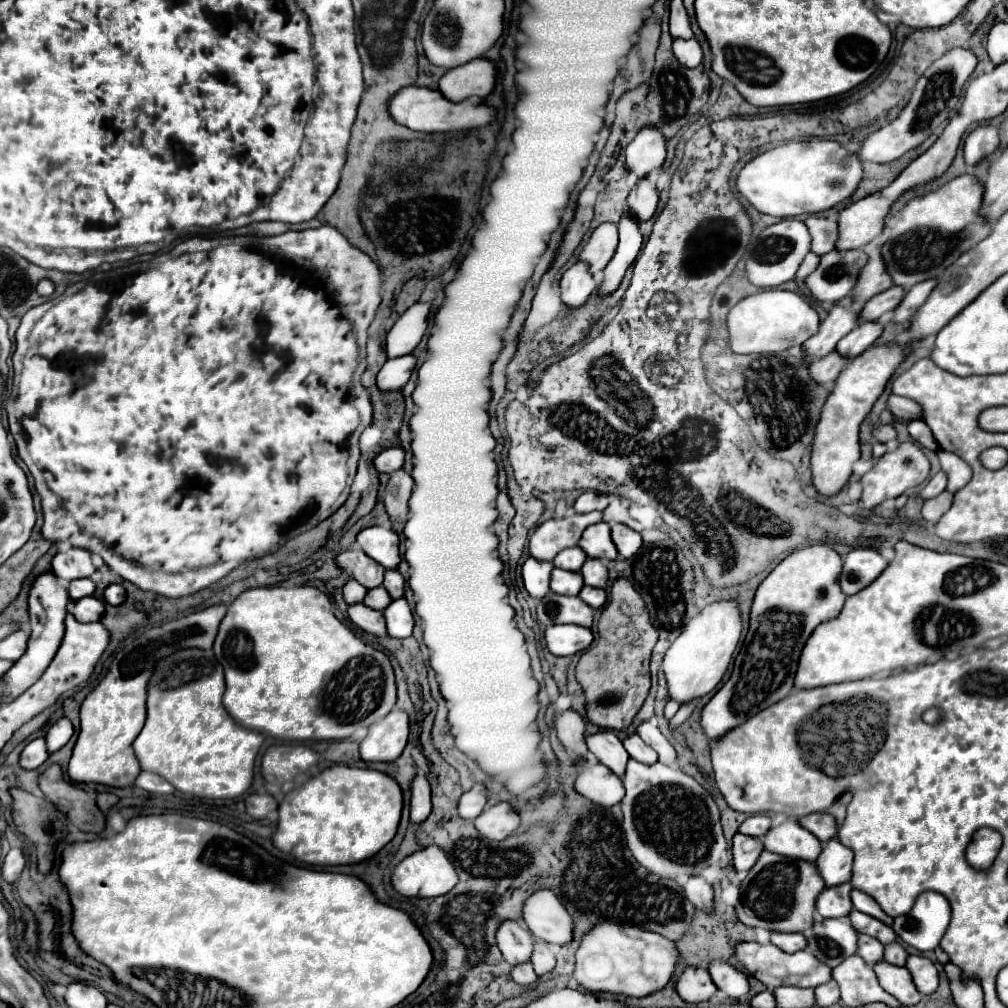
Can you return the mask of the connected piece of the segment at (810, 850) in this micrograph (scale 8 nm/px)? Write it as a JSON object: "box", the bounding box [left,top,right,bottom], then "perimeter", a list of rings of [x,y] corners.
{"box":[764,818,822,862],"perimeter":[[[792,818],[768,830],[768,834],[764,836],[764,848],[774,854],[800,858],[808,862],[816,862],[822,850],[820,840],[814,834],[808,834],[808,830],[804,830],[798,824],[798,820]]]}

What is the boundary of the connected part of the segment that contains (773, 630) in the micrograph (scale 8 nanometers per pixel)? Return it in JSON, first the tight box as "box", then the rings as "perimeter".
{"box":[702,544,846,738],"perimeter":[[[812,544],[790,552],[758,586],[746,640],[734,660],[728,682],[710,698],[702,710],[702,728],[708,738],[720,738],[750,716],[776,704],[794,688],[800,652],[822,622],[834,620],[846,600],[838,576],[842,558],[828,544]]]}

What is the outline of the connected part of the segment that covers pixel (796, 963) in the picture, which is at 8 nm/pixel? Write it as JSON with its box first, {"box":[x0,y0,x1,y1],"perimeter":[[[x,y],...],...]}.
{"box":[736,942,832,988],"perimeter":[[[742,942],[736,946],[736,958],[746,966],[746,970],[756,976],[768,988],[774,986],[798,986],[798,988],[816,988],[824,982],[832,980],[832,968],[824,966],[814,954],[808,950],[800,950],[794,954],[782,952],[774,944],[756,944],[756,942]]]}

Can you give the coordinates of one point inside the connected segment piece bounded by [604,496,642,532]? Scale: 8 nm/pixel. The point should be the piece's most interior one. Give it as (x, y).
(617, 511)

